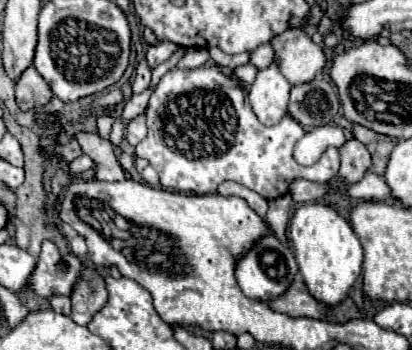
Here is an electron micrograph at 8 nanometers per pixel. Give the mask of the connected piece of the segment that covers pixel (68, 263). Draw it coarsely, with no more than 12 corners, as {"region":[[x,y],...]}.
{"region":[[42,243],[28,289],[40,297],[70,295],[82,263]]}

